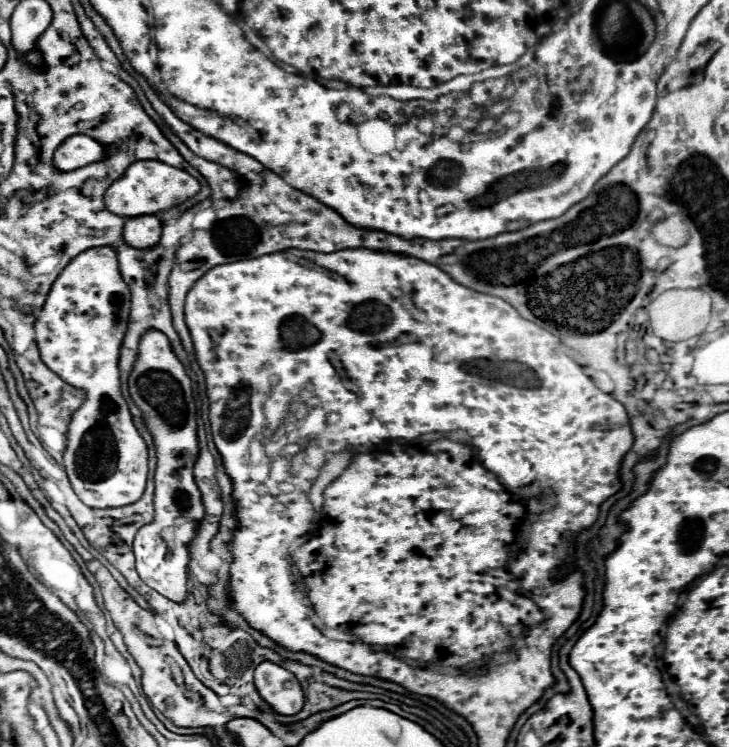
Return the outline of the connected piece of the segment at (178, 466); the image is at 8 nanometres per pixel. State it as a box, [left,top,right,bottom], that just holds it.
[129,329,205,603]

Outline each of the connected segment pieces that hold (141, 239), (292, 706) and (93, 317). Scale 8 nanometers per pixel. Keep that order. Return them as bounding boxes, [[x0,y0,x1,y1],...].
[[123,215,161,249],[255,661,303,715],[35,247,147,509]]

